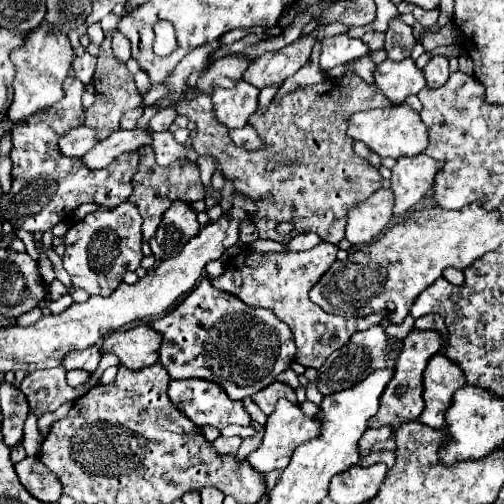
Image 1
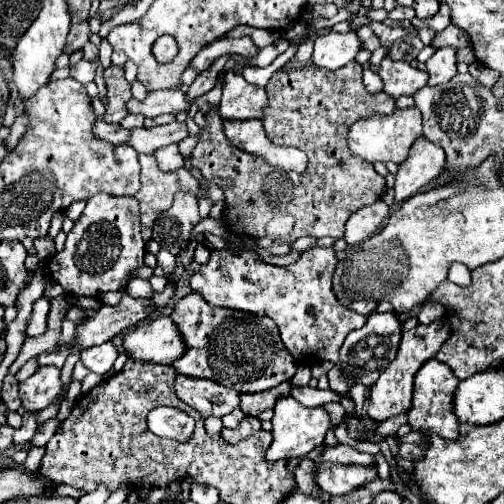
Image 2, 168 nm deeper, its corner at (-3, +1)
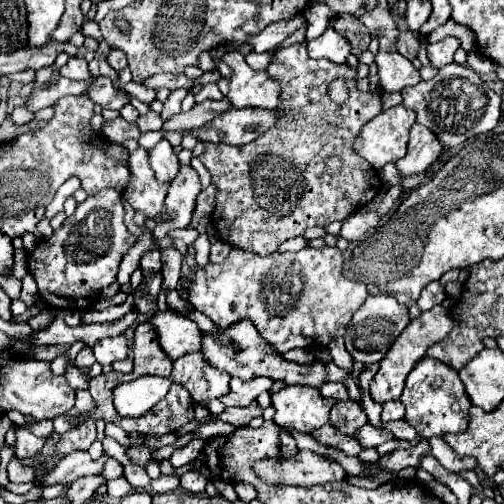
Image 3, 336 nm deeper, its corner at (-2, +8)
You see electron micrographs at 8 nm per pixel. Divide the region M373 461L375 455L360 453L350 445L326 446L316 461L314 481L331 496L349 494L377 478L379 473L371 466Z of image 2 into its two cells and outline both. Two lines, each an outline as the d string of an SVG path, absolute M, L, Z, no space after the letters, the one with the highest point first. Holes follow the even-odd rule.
M339 444L336 447L324 447L324 451L317 459L316 463L331 462L342 465L367 466L371 465L373 461L375 461L375 455L364 452L360 453L360 451L350 445Z
M318 462L314 470L314 481L318 487L331 496L346 495L375 480L379 473L371 465L342 465L331 462Z

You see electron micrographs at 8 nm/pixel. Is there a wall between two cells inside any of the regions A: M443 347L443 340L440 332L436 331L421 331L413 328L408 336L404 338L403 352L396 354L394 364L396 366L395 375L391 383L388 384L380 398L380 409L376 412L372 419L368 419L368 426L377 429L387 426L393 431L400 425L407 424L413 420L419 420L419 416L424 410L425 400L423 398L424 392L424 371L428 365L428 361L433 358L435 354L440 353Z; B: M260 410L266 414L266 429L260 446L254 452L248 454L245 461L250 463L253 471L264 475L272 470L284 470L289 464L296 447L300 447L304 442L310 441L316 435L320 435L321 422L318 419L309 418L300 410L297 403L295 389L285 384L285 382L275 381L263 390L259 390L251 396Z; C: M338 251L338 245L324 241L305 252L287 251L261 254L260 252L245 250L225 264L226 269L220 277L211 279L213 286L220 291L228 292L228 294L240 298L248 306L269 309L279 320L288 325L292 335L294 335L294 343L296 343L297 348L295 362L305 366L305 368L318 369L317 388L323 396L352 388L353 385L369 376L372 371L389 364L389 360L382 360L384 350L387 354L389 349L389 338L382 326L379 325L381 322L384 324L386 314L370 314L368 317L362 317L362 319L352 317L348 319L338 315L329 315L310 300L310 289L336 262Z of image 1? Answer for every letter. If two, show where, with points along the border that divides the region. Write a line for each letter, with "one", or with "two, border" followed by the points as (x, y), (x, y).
A: one
B: two, border (296, 403), (281, 398), (275, 404), (274, 409), (266, 416)
C: two, border (378, 325), (372, 325), (356, 331), (318, 369)

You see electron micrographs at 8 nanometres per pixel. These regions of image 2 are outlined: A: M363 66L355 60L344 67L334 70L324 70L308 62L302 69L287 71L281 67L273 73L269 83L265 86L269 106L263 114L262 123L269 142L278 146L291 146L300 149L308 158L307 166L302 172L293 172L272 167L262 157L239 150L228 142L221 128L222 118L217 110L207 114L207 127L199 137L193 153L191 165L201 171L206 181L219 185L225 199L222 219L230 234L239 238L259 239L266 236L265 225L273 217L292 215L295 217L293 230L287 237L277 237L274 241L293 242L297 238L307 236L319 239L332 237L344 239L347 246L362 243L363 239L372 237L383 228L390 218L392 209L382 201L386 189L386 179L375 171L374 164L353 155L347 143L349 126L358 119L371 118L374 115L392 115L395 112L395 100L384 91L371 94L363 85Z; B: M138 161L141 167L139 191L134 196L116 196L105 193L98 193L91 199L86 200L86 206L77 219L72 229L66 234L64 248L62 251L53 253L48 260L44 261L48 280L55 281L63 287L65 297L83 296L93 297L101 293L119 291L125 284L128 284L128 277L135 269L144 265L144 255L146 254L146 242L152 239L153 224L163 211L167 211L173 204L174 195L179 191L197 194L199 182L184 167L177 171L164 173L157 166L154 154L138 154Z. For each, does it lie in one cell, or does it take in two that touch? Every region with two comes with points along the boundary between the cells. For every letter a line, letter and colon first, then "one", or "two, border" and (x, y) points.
A: two, border (381, 199), (379, 198), (358, 208), (344, 222), (342, 237)
B: two, border (134, 196), (139, 207), (140, 235), (146, 241)

